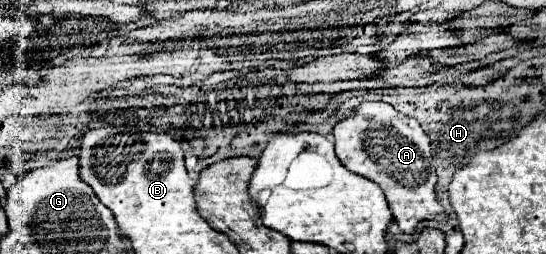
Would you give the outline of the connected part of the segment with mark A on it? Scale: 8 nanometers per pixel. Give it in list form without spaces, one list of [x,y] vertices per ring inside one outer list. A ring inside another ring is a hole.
[[[363,101],[349,117],[335,123],[333,137],[339,161],[349,171],[381,185],[395,223],[403,233],[413,233],[423,219],[447,219],[447,213],[435,197],[437,175],[431,159],[431,141],[413,117],[399,113],[383,101]]]

